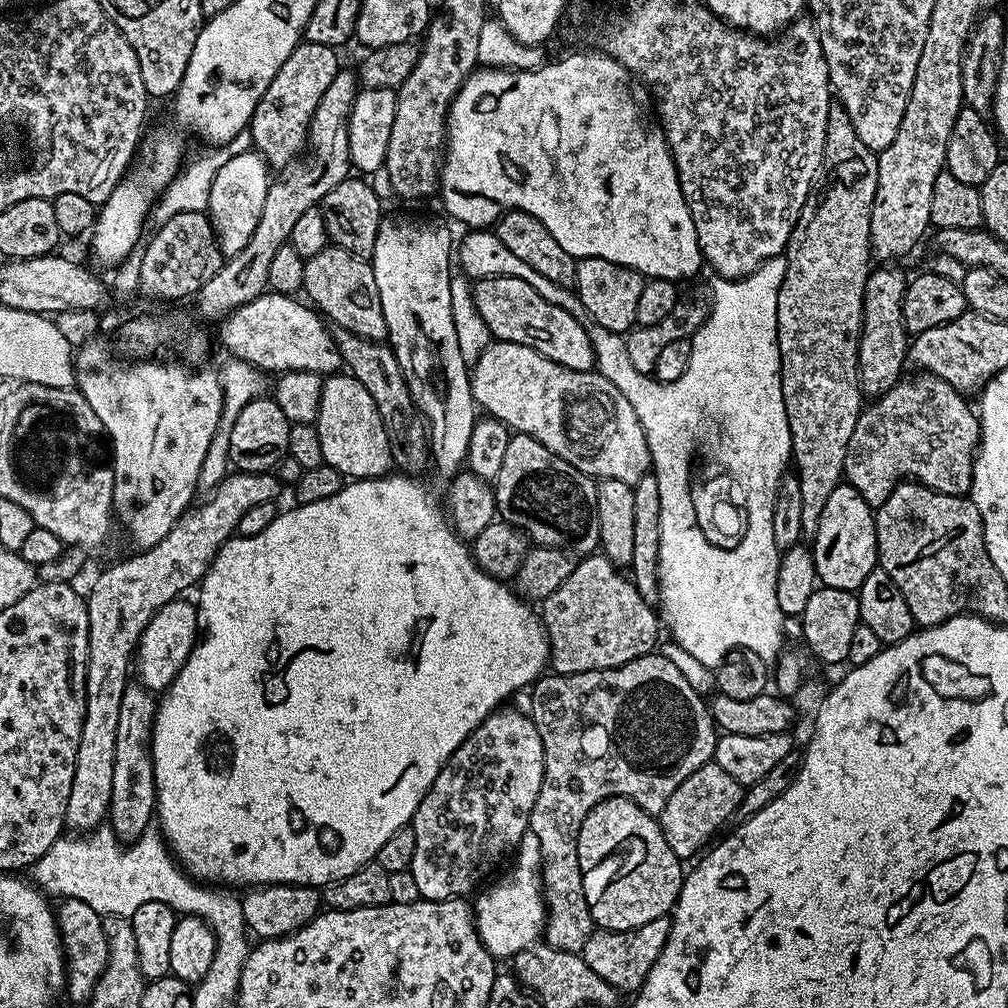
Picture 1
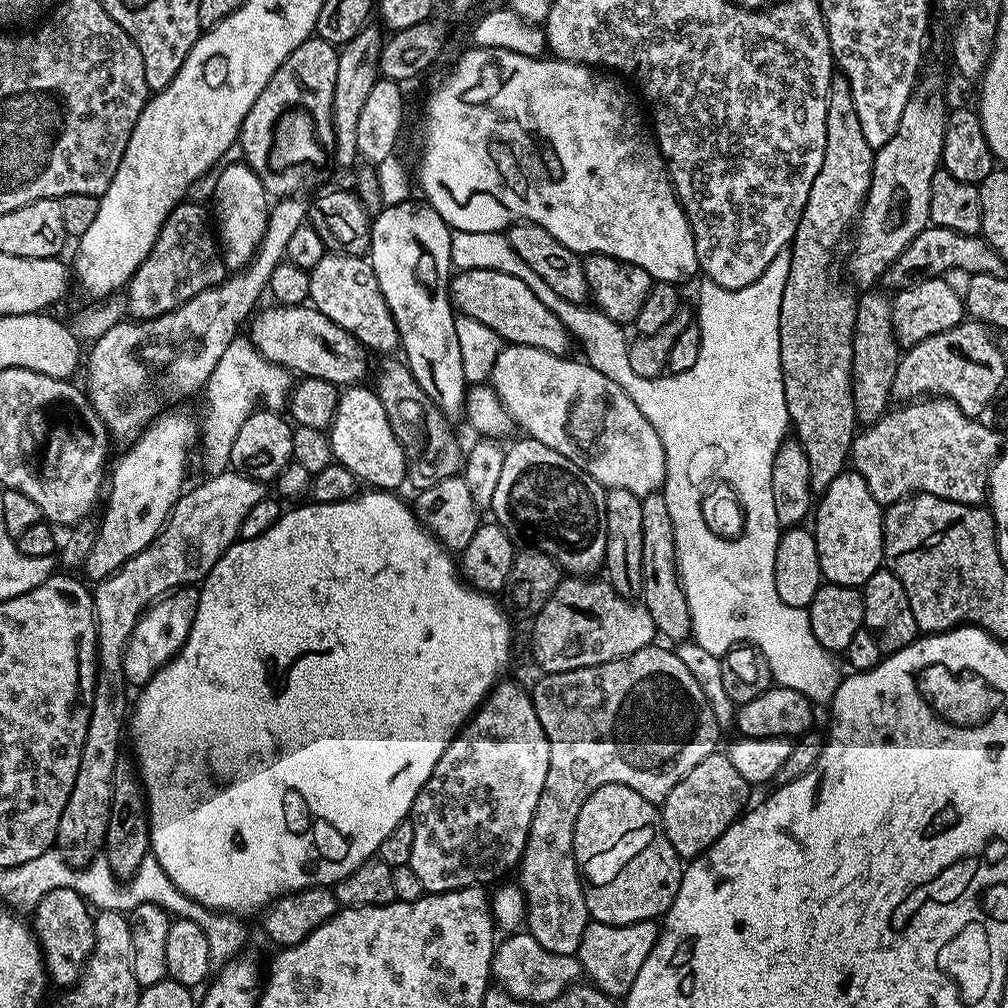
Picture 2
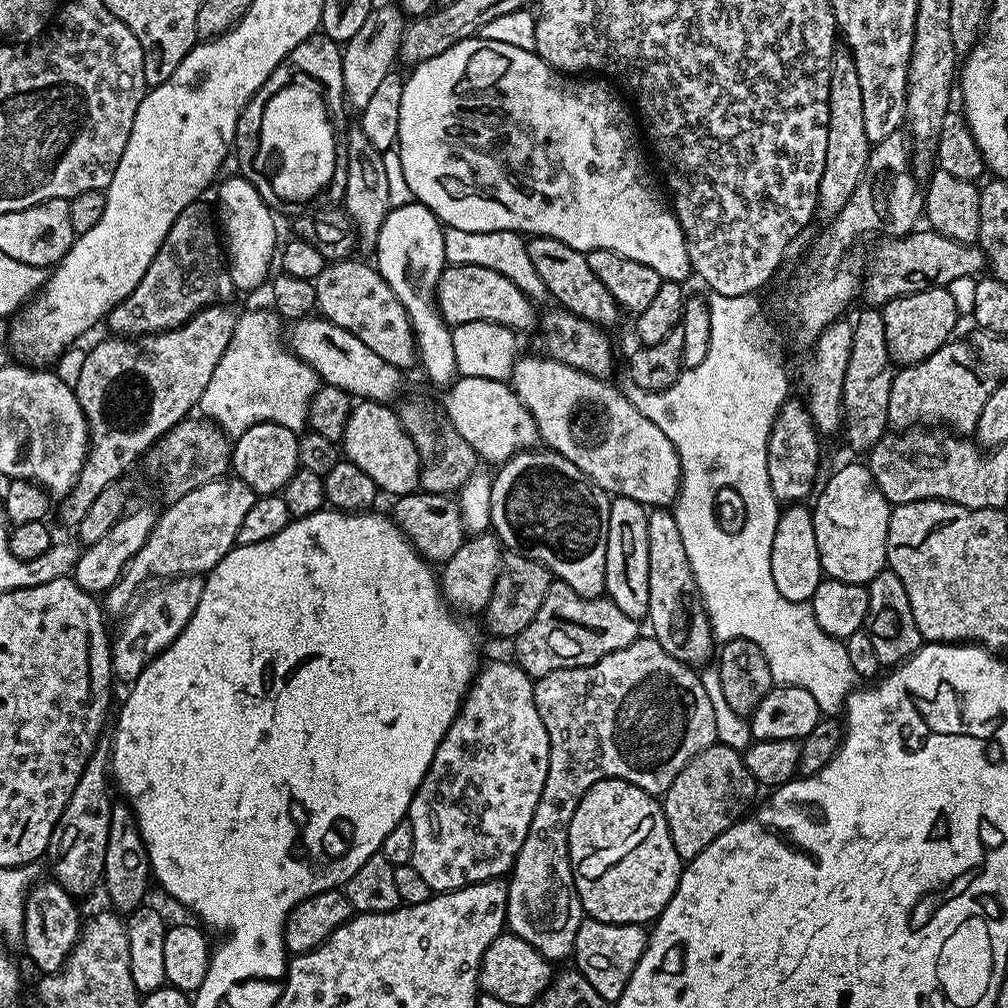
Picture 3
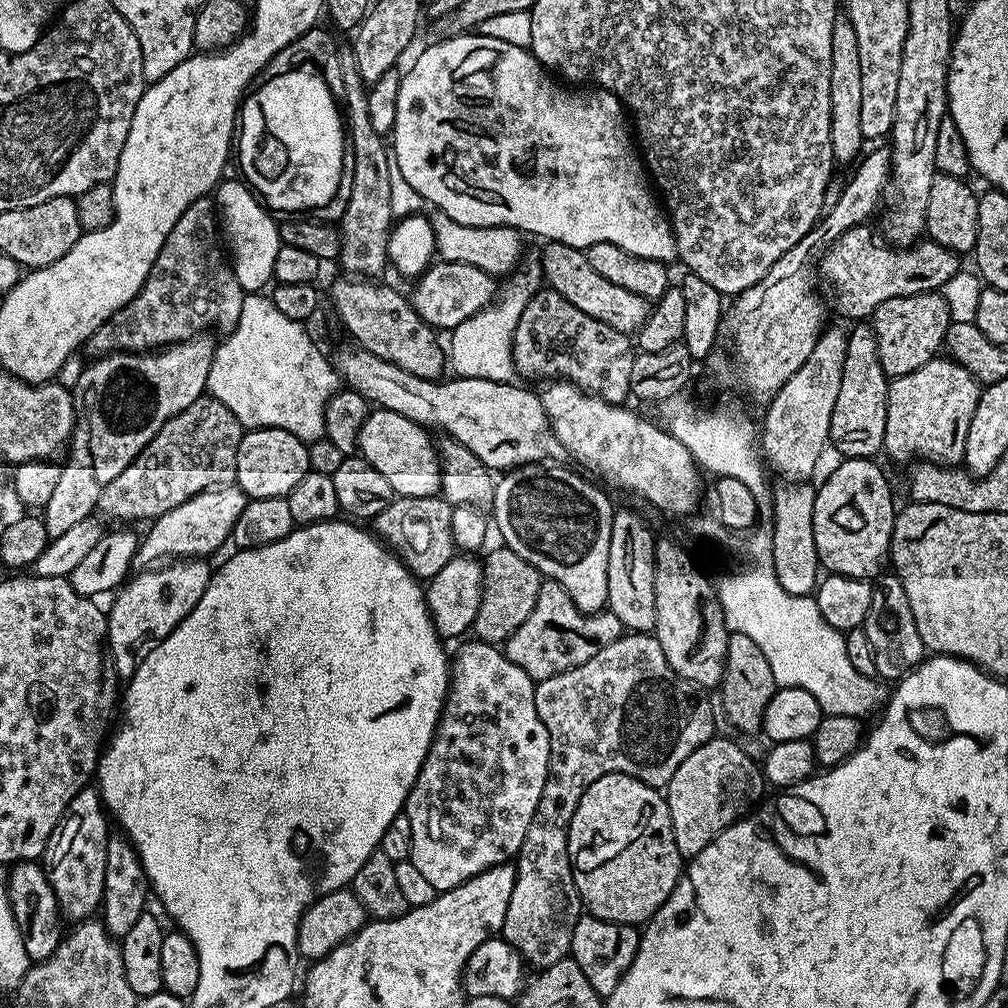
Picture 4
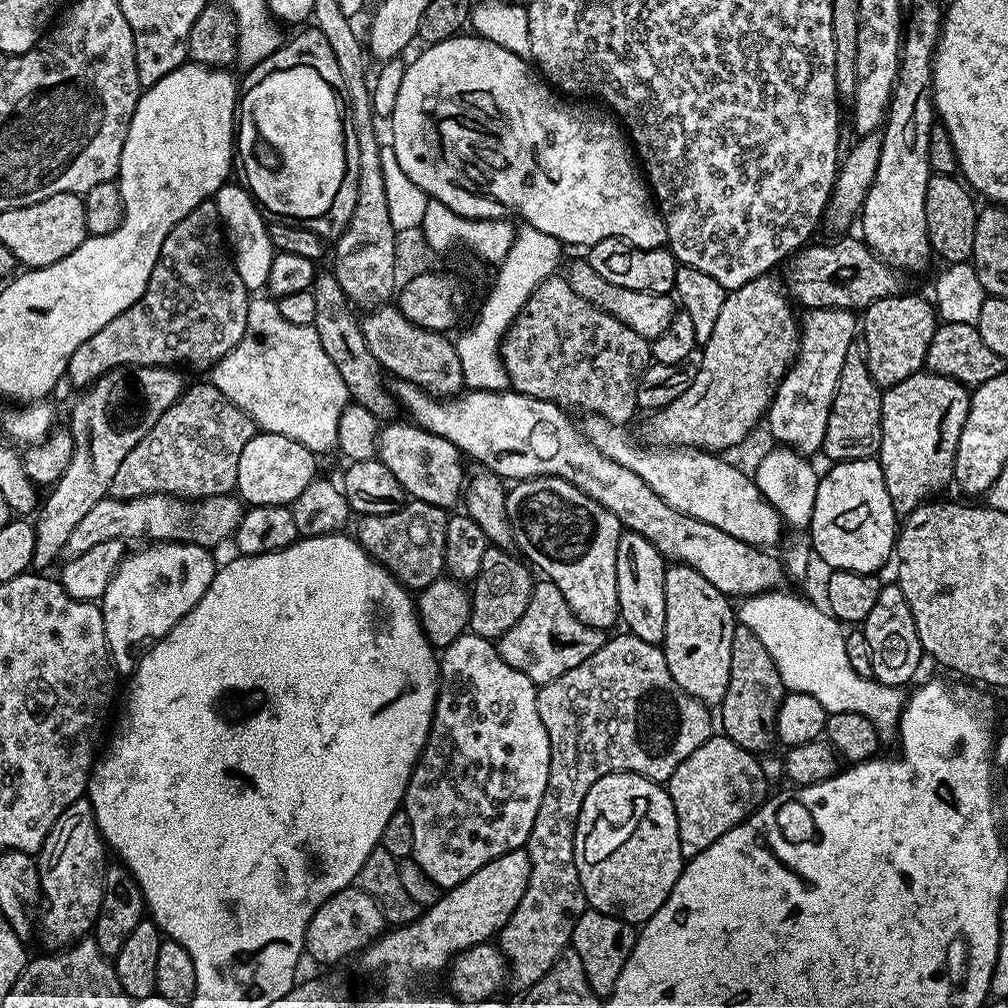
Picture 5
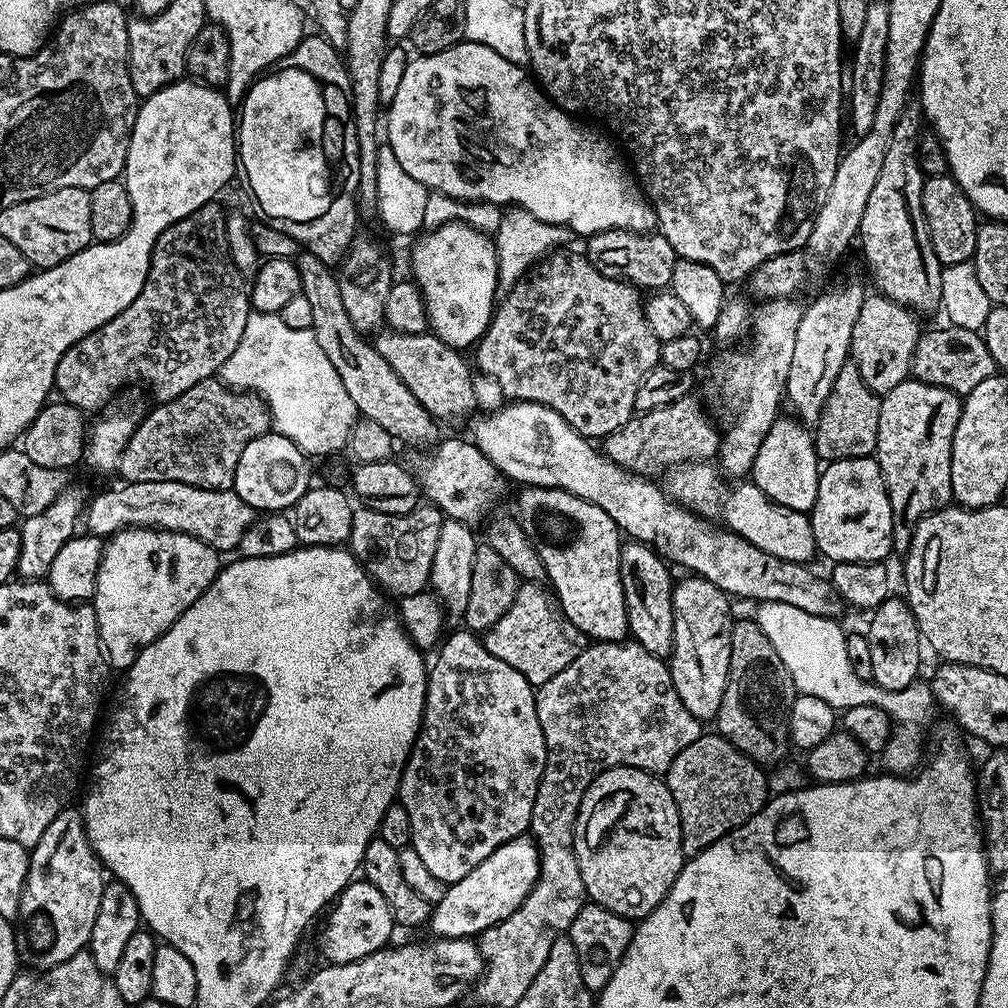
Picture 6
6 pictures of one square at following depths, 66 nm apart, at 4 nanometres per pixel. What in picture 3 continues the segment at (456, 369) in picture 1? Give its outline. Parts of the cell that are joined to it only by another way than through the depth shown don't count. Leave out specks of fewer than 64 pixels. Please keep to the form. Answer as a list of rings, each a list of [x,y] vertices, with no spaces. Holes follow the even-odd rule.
[[[413,202],[392,208],[386,214],[386,222],[382,222],[382,230],[378,232],[374,267],[382,274],[390,290],[394,290],[398,302],[402,302],[406,310],[408,321],[412,323],[419,367],[424,367],[425,374],[434,383],[448,386],[457,375],[452,328],[444,321],[436,304],[438,278],[446,267],[444,229],[445,225],[425,204]]]

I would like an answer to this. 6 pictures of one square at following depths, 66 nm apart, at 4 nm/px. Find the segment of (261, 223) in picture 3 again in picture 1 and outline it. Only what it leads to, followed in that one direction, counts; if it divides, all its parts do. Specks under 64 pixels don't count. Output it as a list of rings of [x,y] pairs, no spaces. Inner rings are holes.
[[[254,150],[230,157],[214,176],[208,199],[208,217],[212,222],[220,252],[226,258],[238,254],[254,234],[262,216],[269,183],[270,169],[263,156]]]

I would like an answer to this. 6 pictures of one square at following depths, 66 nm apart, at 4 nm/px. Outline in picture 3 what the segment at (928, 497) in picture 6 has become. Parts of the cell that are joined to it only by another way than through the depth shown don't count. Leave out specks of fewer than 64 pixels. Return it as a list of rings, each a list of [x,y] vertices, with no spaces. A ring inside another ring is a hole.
[[[956,343],[943,344],[934,350],[934,354],[930,354],[930,358],[901,367],[897,371],[890,386],[888,411],[888,423],[893,429],[908,430],[921,422],[928,422],[924,420],[941,420],[944,423],[941,425],[951,426],[957,433],[975,433],[978,418],[982,418],[982,406],[990,402],[994,376],[980,363],[979,356],[967,343]]]

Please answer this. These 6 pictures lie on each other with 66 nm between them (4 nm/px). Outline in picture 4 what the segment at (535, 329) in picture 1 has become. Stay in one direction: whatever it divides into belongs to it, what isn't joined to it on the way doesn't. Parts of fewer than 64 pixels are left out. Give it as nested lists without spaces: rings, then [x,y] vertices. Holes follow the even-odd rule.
[[[449,260],[429,264],[423,276],[413,284],[416,285],[413,286],[412,292],[410,291],[412,309],[418,314],[418,318],[426,321],[429,328],[433,330],[441,330],[440,328],[451,330],[458,327],[462,322],[466,322],[466,318],[470,318],[488,307],[498,292],[497,281],[490,274],[486,274],[486,270],[478,270],[478,266],[466,266],[466,262],[451,264]]]

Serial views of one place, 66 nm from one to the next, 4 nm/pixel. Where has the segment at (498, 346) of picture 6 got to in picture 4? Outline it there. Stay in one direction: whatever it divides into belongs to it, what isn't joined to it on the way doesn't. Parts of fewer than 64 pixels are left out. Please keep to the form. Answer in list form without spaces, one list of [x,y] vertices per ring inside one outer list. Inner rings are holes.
[[[541,290],[534,293],[526,310],[522,310],[522,318],[518,318],[512,339],[512,357],[521,377],[543,382],[552,382],[559,377],[561,381],[575,384],[583,392],[591,392],[611,404],[623,405],[632,390],[630,374],[637,353],[628,334],[595,321],[572,306],[562,294]]]

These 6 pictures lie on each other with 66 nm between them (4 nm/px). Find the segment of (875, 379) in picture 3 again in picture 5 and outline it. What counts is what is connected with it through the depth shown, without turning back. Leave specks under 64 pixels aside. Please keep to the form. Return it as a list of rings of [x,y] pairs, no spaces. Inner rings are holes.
[[[854,342],[846,354],[846,362],[842,362],[842,374],[838,374],[838,386],[832,399],[830,418],[826,422],[826,438],[822,449],[829,461],[866,460],[875,457],[882,442],[882,389],[870,378],[868,364],[864,360],[864,345]]]

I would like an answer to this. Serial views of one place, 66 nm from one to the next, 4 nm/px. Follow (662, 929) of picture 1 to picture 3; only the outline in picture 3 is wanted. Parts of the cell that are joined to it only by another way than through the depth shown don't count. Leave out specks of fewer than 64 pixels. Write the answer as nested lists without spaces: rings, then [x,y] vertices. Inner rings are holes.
[[[585,918],[576,931],[575,971],[582,973],[603,1000],[614,1002],[622,998],[622,990],[626,990],[626,982],[630,982],[630,974],[634,974],[634,966],[638,966],[647,945],[648,932],[641,925],[607,924]]]

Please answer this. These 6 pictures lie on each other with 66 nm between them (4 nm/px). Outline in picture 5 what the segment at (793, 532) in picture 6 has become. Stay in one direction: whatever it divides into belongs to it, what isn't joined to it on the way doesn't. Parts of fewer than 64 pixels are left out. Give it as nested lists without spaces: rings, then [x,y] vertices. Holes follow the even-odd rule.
[[[589,415],[582,429],[582,436],[606,458],[618,462],[626,470],[632,470],[666,502],[690,518],[710,522],[728,536],[738,538],[744,544],[752,544],[761,550],[775,549],[780,535],[786,532],[784,519],[770,506],[756,486],[755,479],[748,473],[719,460],[719,455],[710,451],[689,447],[655,447],[635,442],[624,433],[625,429],[613,426],[601,416]]]

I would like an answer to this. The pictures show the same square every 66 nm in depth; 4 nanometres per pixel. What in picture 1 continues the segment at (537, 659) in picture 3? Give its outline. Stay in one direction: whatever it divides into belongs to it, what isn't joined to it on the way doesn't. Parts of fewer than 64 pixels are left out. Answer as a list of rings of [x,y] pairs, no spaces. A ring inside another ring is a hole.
[[[589,554],[577,563],[570,578],[542,601],[553,673],[565,676],[617,668],[655,649],[652,647],[660,636],[660,628],[662,632],[657,609],[647,604],[632,580],[620,572],[623,571],[610,563],[607,556]]]

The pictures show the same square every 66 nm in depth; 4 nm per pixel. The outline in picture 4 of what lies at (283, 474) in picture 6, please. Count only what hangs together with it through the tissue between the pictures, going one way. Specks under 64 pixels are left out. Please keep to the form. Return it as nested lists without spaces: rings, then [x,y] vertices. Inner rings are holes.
[[[254,428],[243,433],[237,450],[237,476],[234,484],[240,487],[247,497],[253,500],[279,496],[287,498],[309,471],[308,444],[294,434],[281,428]]]

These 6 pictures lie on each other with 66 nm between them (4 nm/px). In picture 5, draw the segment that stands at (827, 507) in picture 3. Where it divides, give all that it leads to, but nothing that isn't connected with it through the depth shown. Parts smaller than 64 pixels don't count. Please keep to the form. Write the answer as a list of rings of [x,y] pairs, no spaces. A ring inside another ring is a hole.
[[[879,459],[842,460],[820,476],[810,525],[810,547],[824,564],[841,572],[879,573],[893,555],[898,517],[890,502]]]

